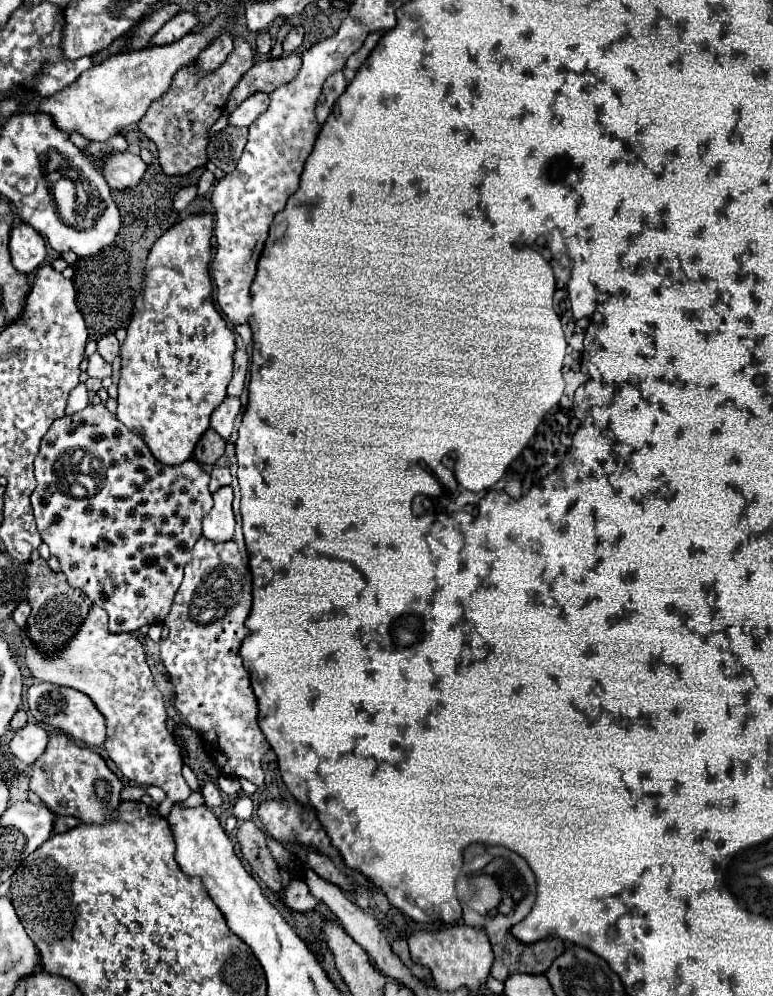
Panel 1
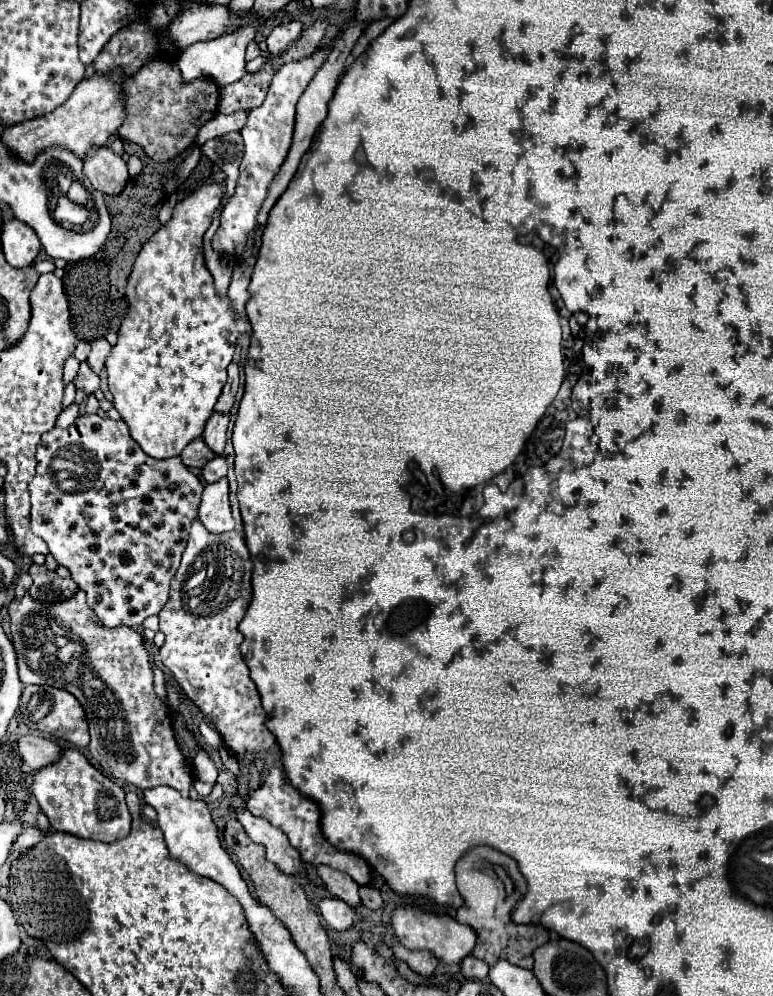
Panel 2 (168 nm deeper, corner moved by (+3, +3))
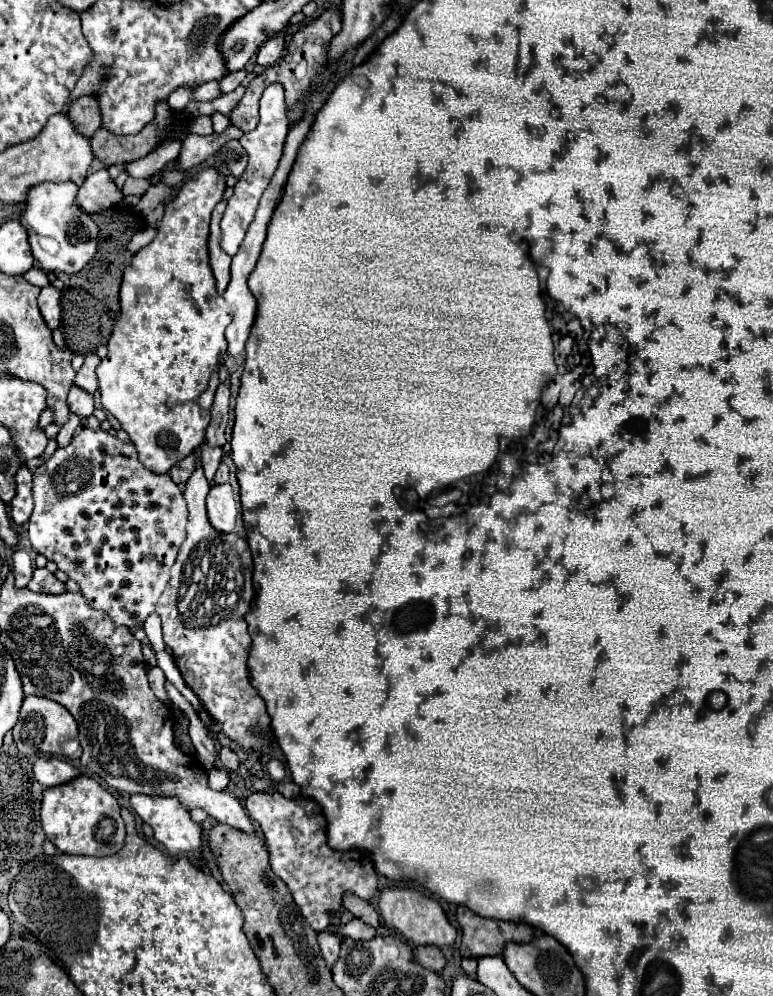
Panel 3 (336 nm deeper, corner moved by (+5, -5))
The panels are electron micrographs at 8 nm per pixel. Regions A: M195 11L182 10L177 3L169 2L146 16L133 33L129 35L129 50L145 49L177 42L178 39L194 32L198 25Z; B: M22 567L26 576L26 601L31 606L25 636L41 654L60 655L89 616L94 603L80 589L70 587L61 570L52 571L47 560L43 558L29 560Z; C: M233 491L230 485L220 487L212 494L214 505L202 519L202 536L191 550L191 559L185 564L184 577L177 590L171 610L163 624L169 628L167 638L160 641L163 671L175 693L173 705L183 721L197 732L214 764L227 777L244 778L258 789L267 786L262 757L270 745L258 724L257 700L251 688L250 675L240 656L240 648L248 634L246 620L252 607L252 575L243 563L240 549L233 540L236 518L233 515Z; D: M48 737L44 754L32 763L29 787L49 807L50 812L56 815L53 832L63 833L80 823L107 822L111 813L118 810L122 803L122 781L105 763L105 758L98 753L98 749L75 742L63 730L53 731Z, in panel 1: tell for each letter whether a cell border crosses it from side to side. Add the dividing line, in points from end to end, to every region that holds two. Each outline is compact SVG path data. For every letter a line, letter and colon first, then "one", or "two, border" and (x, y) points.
A: two, border (181, 10), (167, 20), (150, 37), (148, 45)
B: one
C: two, border (202, 536), (215, 542), (232, 540)
D: two, border (56, 816), (73, 815), (82, 822)

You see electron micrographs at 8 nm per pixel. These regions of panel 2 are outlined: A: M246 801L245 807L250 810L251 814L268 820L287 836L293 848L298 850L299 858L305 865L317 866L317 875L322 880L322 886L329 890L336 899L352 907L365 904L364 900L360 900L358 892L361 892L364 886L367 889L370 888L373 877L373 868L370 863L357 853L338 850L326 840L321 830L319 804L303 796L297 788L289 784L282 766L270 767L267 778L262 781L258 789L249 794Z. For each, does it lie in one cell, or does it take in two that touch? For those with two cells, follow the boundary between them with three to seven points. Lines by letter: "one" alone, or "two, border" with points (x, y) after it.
A: two, border (317, 866), (324, 864), (344, 871), (361, 888)

